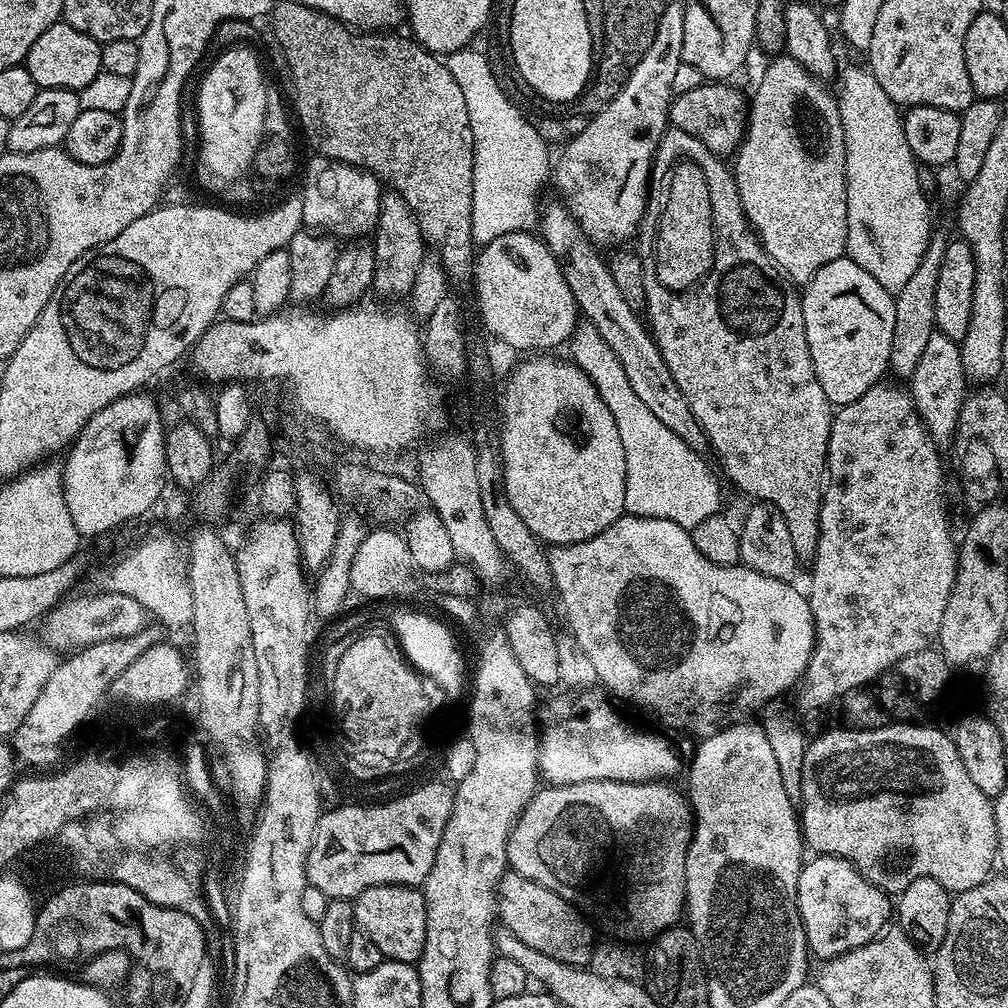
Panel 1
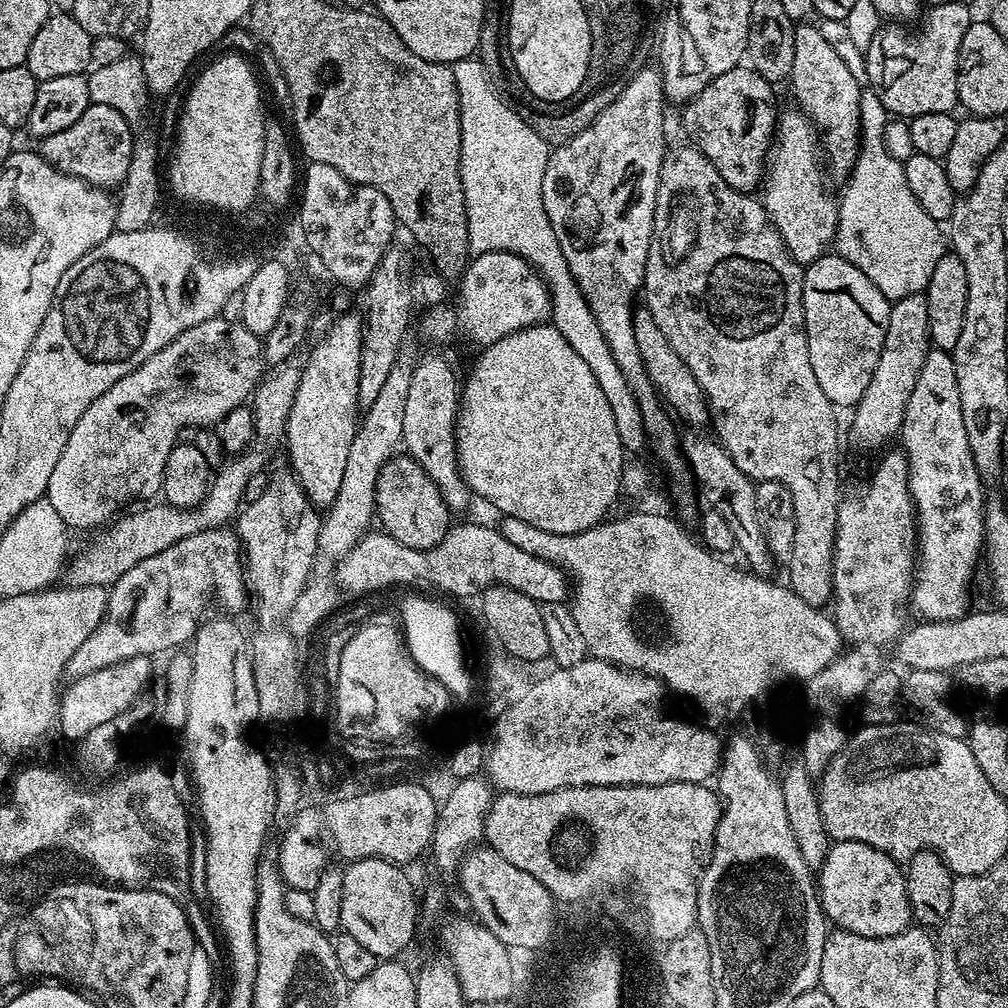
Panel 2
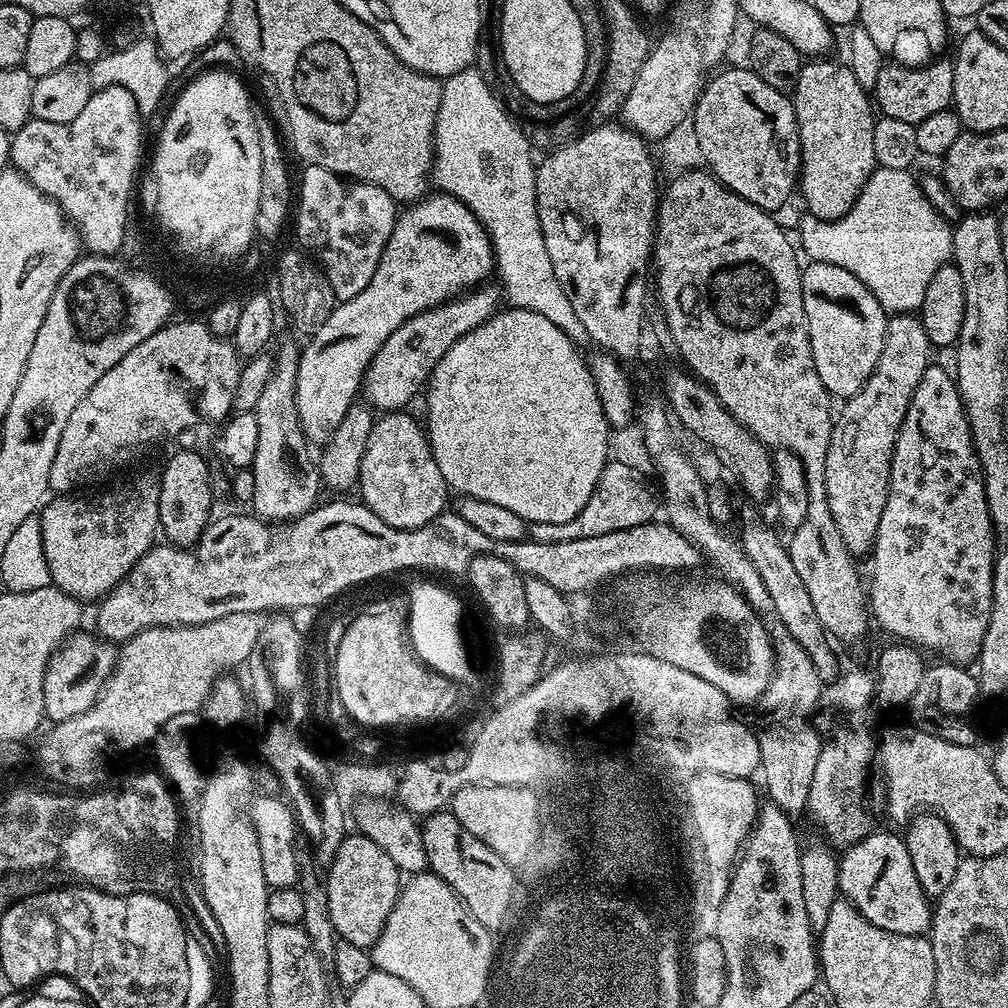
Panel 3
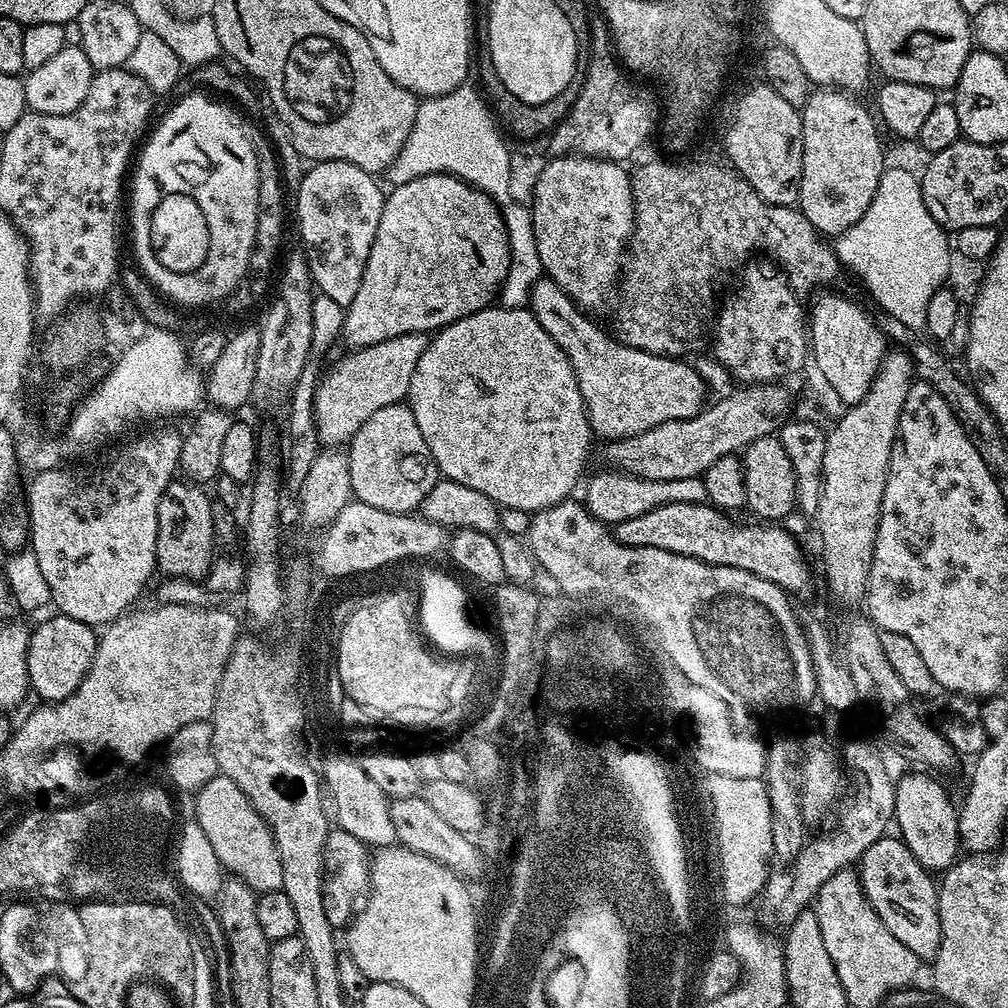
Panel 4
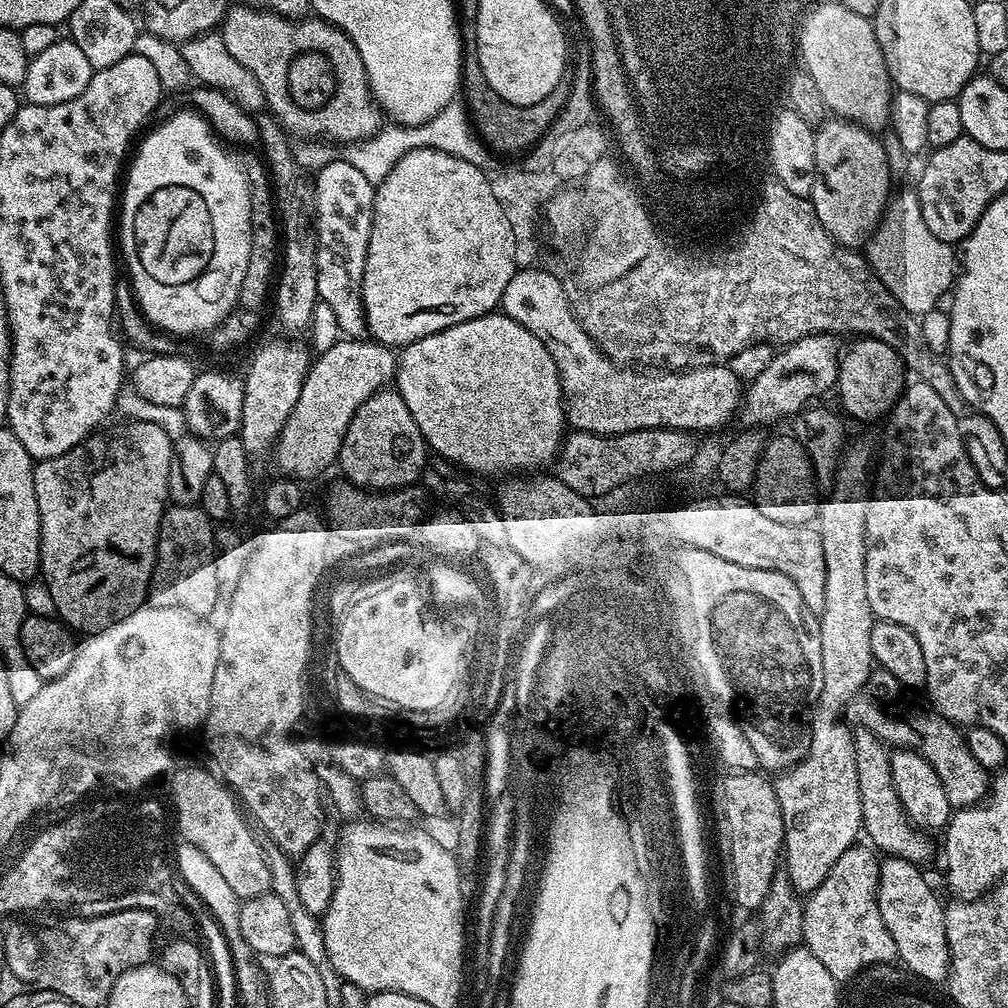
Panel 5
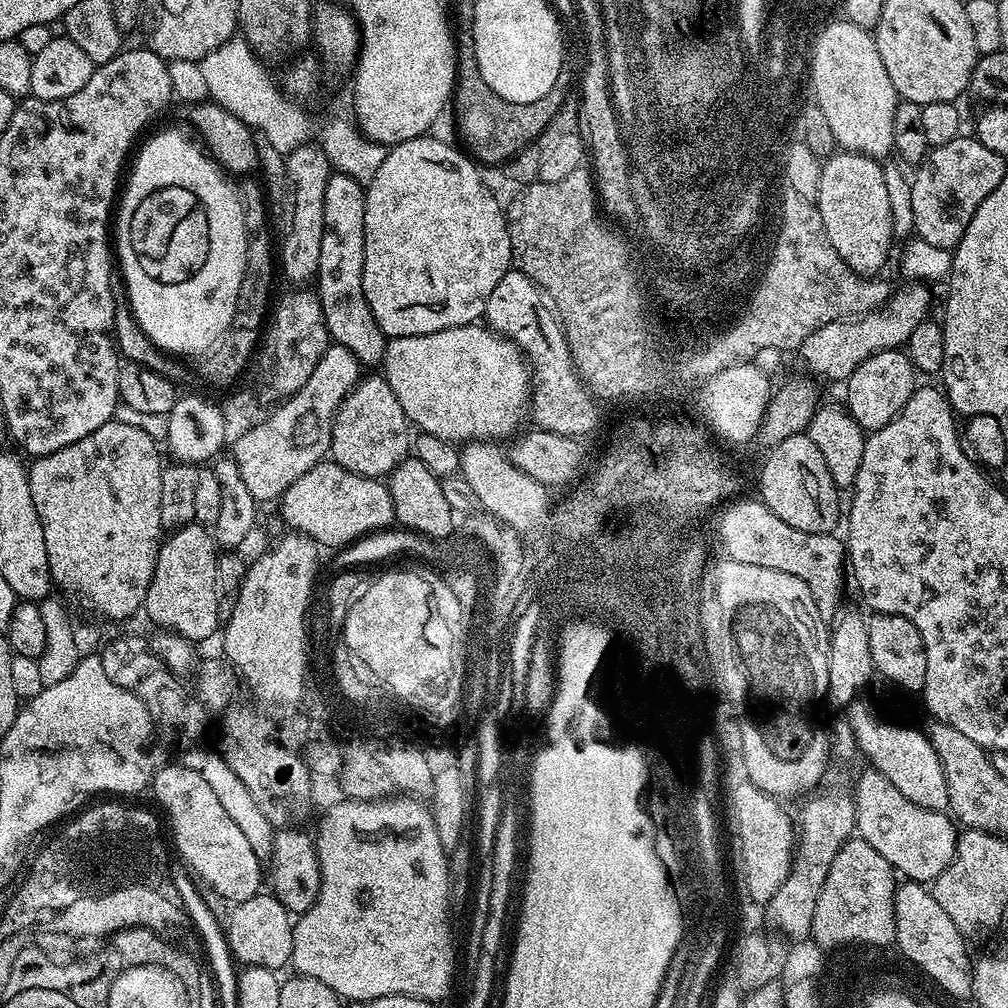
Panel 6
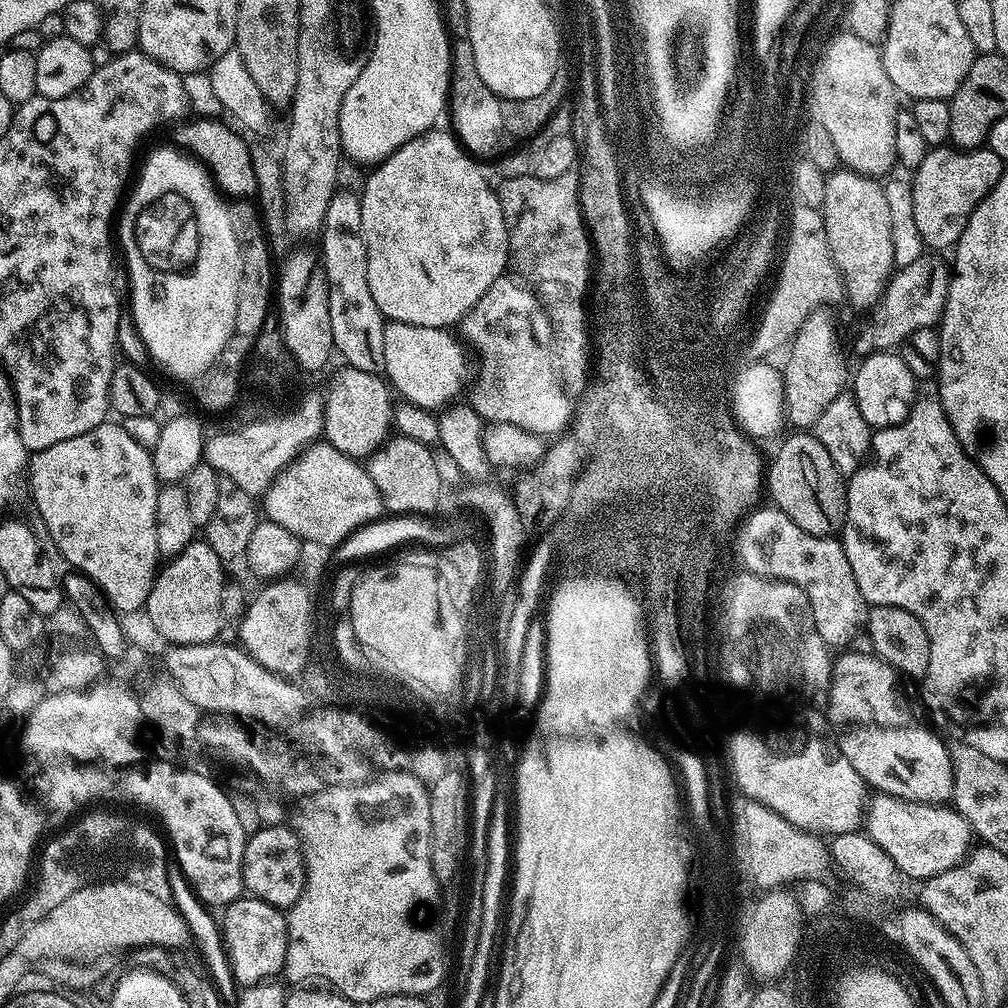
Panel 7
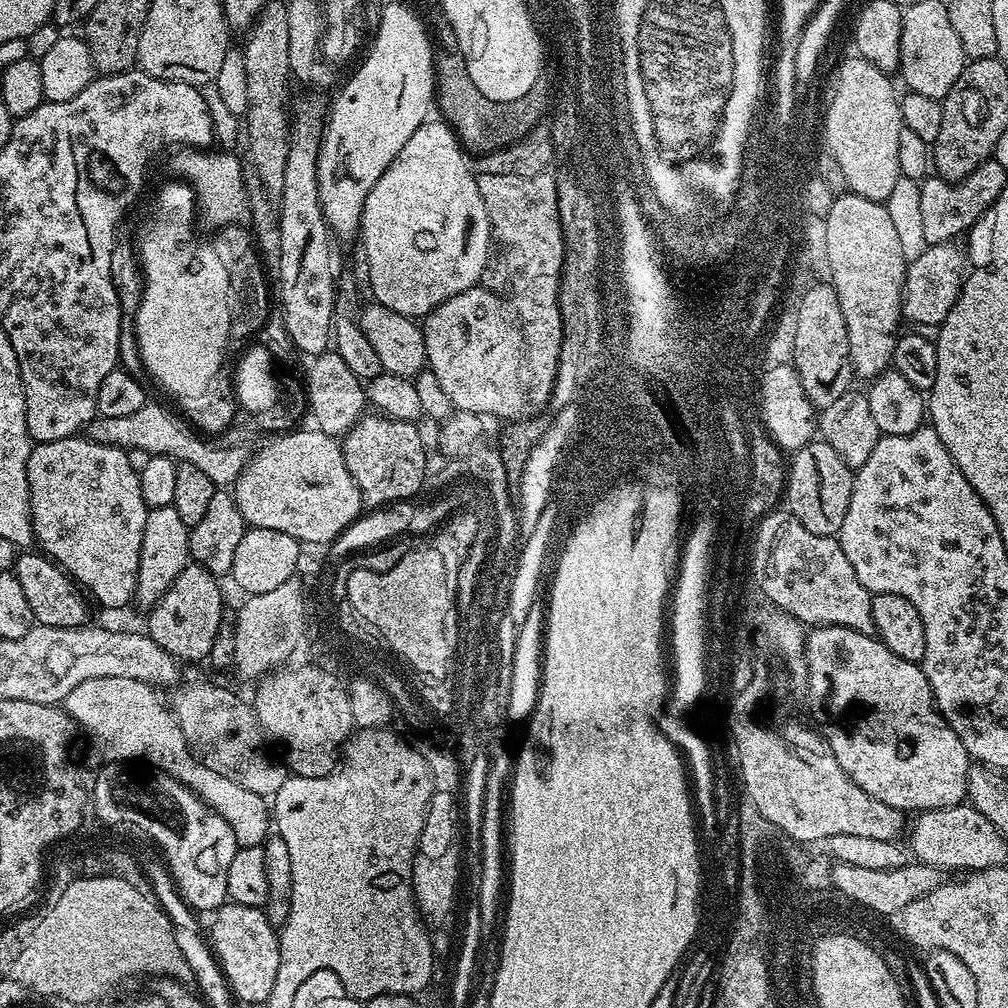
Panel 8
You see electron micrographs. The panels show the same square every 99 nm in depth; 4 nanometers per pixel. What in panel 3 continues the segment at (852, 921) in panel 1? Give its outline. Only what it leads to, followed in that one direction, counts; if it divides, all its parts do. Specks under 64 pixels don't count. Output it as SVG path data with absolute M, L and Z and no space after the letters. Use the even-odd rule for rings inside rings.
M879 830L871 831L856 844L843 849L836 873L840 883L839 895L850 901L875 928L890 930L905 938L920 938L929 931L933 905L918 882L918 874L914 874L914 862L910 862L910 854L899 835Z

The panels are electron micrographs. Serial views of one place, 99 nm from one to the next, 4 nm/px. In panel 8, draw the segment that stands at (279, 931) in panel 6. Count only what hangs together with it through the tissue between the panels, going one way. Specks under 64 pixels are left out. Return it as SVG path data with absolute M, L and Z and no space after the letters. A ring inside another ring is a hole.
M231 902L216 909L212 920L210 945L217 963L228 980L228 988L237 1001L263 1006L274 990L274 978L278 978L280 961L280 937L268 921L264 908L242 906Z

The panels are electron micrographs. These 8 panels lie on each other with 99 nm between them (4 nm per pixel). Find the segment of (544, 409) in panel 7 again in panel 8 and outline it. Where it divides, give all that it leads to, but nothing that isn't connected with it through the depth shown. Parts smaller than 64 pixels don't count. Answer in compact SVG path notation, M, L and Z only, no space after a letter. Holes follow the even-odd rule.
M488 286L462 290L462 294L454 294L454 298L442 302L423 317L422 327L428 354L427 367L434 374L434 378L438 378L442 390L446 390L446 398L450 398L453 409L490 414L500 422L515 421L525 415L526 384L522 379L524 334L520 331L508 301L499 292Z

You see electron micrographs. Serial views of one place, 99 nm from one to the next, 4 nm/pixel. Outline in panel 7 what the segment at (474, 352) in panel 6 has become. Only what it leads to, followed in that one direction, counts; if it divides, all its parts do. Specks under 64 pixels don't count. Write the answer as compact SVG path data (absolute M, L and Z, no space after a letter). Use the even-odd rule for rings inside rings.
M397 320L385 323L382 343L386 350L386 366L383 375L396 392L401 392L400 396L405 401L438 410L459 397L456 395L460 392L460 379L464 376L465 349L452 338L452 334L442 328L410 326Z

